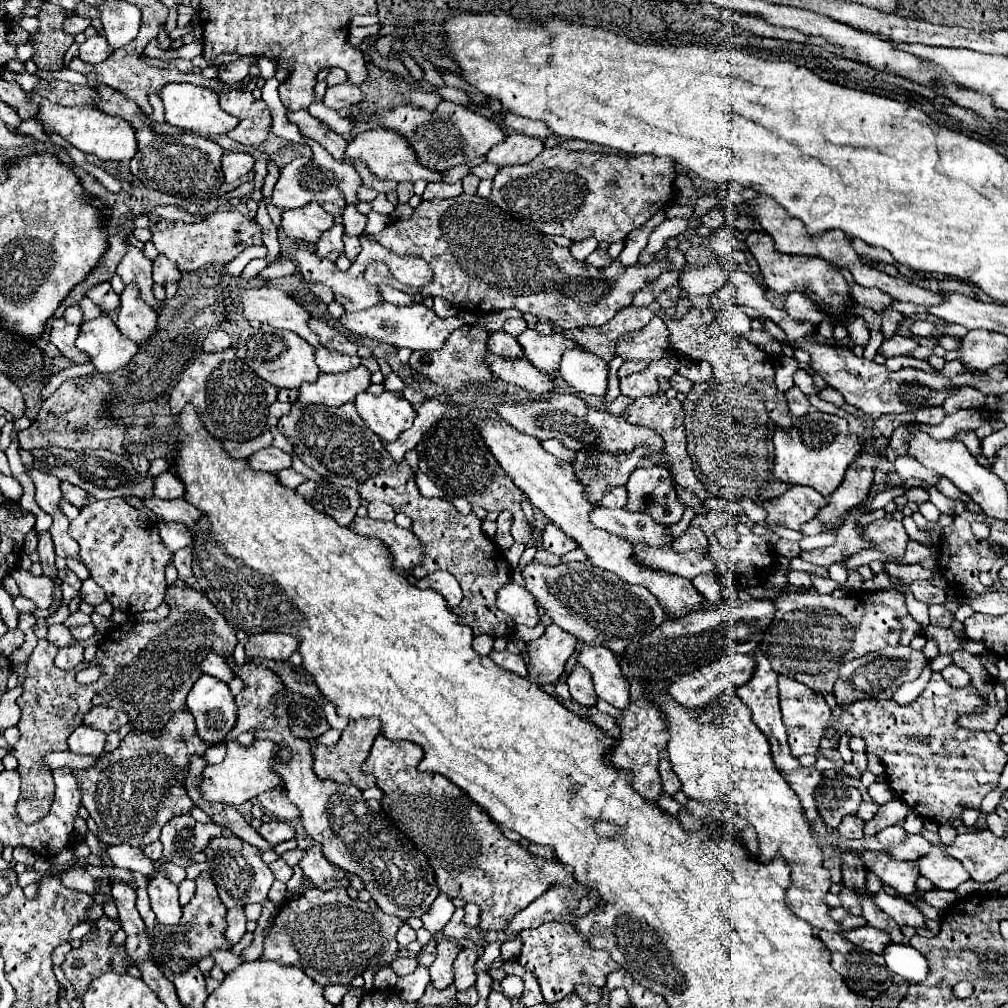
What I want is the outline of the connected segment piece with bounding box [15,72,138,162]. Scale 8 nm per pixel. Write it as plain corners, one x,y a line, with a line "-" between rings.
18,72
15,76
16,82
32,96
32,100
36,100
42,108
38,112
38,120
42,122
44,128
58,132
62,138
66,138
72,146
76,146
78,150
86,152
86,154
94,154
100,160
116,160
116,162
124,162
130,160
136,154
136,136
134,136
134,128
118,118
118,116
110,116
106,112
102,112
96,106
62,106
62,104
52,104
46,98
36,96
32,90
38,84
38,78
34,74
28,72

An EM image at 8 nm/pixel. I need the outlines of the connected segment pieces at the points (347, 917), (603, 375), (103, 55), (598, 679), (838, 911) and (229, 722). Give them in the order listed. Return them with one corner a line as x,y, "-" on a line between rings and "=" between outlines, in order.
310,888
294,900
282,902
272,922
272,930
264,940
264,960
278,964
294,964
302,968
318,984
350,984
350,980
380,962
386,962
384,968
378,968
374,976
376,988
394,988
398,976
388,968
394,960
396,932
402,920
384,914
374,900
362,902
350,898
346,888
334,888
322,892
=
566,350
562,356
560,376
580,394
606,396
608,364
588,350
=
98,34
98,36
92,36
92,38
86,38
86,42
80,46
80,58
88,64
98,64
98,62
104,62
114,50
110,48
110,44
106,42
106,36
104,34
=
580,646
578,664
590,670
596,694
608,704
624,710
630,706
630,684
618,668
616,656
604,646
=
832,908
830,910
830,916
842,924
844,930
850,930
850,928
856,928
856,926
864,926
866,920
862,916
852,916
848,910
844,908
=
204,674
192,686
186,704
188,704
190,714
196,720
198,736
202,736
202,740
206,740
206,744
210,744
210,746
224,744
226,734
234,728
234,722
236,722
236,702
234,702
234,694
230,692
228,684
226,682
220,682
218,678
210,678
210,676

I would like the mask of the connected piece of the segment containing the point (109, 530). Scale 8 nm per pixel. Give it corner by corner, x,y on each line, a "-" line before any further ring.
124,498
92,500
82,506
78,518
70,522
68,534
80,544
80,558
84,566
104,588
106,598
114,604
114,608
136,614
154,610
164,602
164,568
172,560
172,552
164,548
158,528
146,512
128,506

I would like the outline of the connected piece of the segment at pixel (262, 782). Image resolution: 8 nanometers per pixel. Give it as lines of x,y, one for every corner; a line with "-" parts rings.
232,740
226,744
224,762
212,764
202,772
198,790
210,802
222,802
222,804
234,804
234,806
248,802
266,790
282,786
282,780
278,778
278,774
272,772
272,760
276,758
276,754
278,754
278,748
272,740
254,740
254,744
248,748

